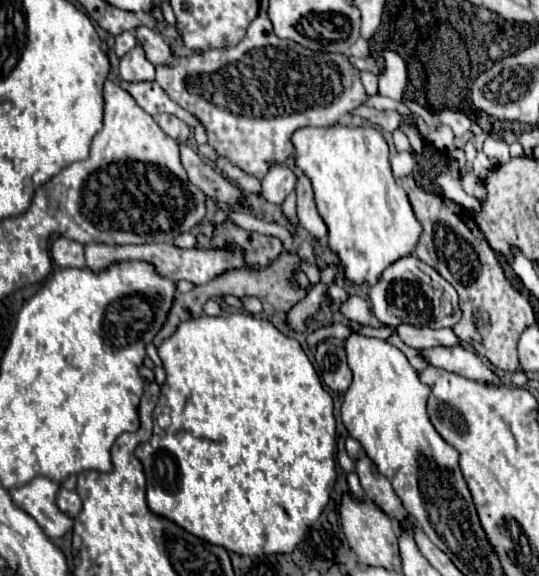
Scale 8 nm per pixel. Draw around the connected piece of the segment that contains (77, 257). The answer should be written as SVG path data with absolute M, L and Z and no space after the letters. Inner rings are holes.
M54 240L50 256L52 256L52 262L62 268L84 266L84 246L74 240Z

